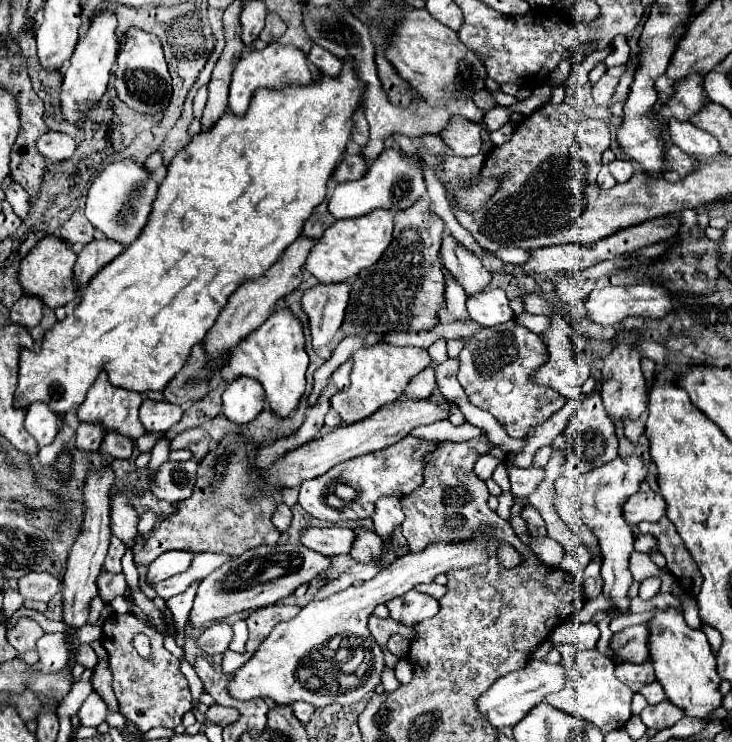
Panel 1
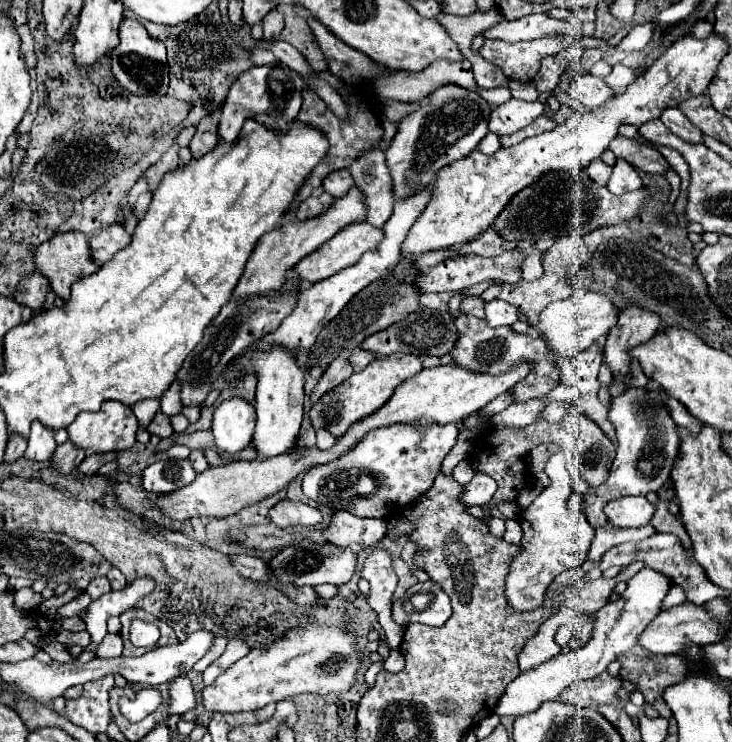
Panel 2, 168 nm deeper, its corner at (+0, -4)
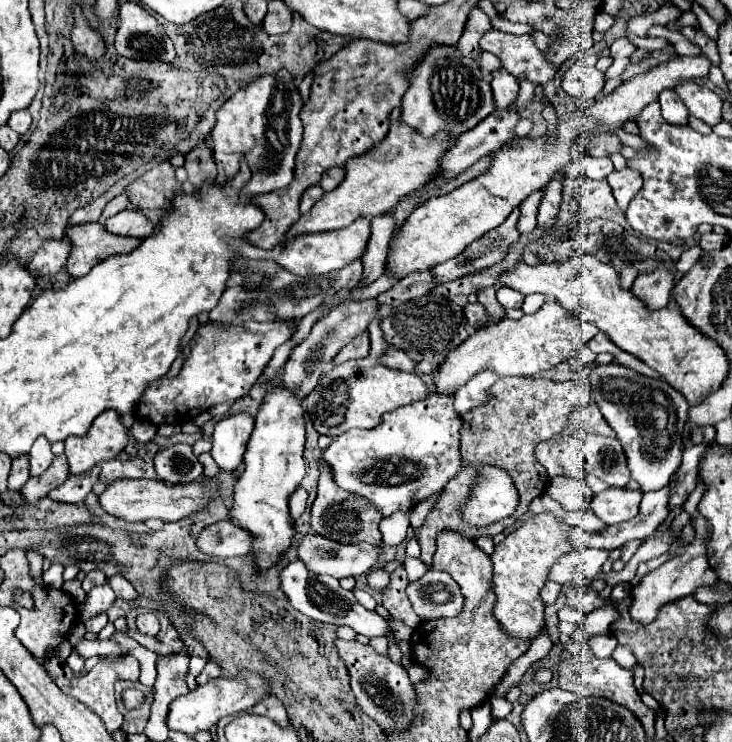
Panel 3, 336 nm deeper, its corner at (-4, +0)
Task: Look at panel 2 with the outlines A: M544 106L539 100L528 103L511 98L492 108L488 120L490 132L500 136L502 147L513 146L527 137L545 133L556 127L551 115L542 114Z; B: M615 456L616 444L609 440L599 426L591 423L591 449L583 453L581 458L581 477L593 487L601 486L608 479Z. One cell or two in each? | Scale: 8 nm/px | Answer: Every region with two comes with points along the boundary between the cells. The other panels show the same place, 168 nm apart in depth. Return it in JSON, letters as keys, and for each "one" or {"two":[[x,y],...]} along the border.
{"A":{"two":[[541,114],[528,124],[500,136]]},"B":"one"}

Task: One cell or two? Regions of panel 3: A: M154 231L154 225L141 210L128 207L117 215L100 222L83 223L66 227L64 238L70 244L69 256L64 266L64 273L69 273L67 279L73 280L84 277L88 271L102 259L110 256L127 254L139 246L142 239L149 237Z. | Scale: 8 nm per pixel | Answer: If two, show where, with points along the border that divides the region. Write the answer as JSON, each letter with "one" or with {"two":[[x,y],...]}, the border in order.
{"A":{"two":[[102,221],[103,226],[112,234],[134,237],[140,240]]}}

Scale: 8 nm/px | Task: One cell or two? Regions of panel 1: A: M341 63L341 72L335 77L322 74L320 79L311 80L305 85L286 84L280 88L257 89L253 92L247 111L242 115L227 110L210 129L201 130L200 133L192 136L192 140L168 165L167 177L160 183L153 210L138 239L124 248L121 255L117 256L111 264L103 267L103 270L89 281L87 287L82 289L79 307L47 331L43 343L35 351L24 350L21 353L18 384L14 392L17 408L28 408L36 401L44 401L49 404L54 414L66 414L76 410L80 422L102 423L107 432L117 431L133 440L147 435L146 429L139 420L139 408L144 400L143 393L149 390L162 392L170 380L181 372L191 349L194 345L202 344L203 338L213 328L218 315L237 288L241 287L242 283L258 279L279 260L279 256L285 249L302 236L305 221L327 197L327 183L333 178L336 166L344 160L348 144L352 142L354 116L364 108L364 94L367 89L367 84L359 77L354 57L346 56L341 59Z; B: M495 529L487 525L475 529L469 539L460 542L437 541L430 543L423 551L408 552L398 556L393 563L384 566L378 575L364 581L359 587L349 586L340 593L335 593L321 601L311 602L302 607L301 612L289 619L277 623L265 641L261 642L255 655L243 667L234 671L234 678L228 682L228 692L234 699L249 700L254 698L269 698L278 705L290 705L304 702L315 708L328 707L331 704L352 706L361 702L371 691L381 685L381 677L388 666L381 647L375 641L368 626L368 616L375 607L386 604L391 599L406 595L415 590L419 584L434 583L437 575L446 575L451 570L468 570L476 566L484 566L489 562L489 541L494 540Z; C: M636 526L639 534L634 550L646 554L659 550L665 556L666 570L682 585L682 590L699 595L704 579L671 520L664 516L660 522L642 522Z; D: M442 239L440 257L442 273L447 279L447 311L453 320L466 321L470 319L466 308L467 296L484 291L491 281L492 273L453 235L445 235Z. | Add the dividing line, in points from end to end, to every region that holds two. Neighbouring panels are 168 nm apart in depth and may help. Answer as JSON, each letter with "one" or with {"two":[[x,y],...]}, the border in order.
{"A":{"two":[[142,393],[137,390],[115,386],[102,369],[86,391],[82,403],[76,410]]},"B":"one","C":{"two":[[639,534],[647,534],[656,543],[658,549]]},"D":{"two":[[442,266],[450,272],[467,295]]}}

